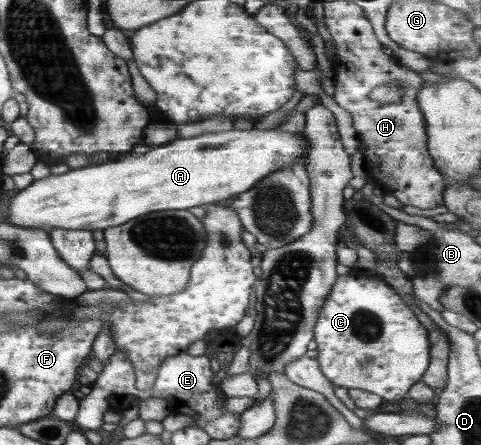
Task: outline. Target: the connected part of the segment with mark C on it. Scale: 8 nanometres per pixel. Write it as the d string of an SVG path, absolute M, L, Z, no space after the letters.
M354 267L347 274L338 275L333 283L319 311L313 334L321 372L335 387L361 388L392 403L408 396L409 389L420 382L430 363L428 330L419 322L413 310L391 285L384 280L371 279L368 273Z

